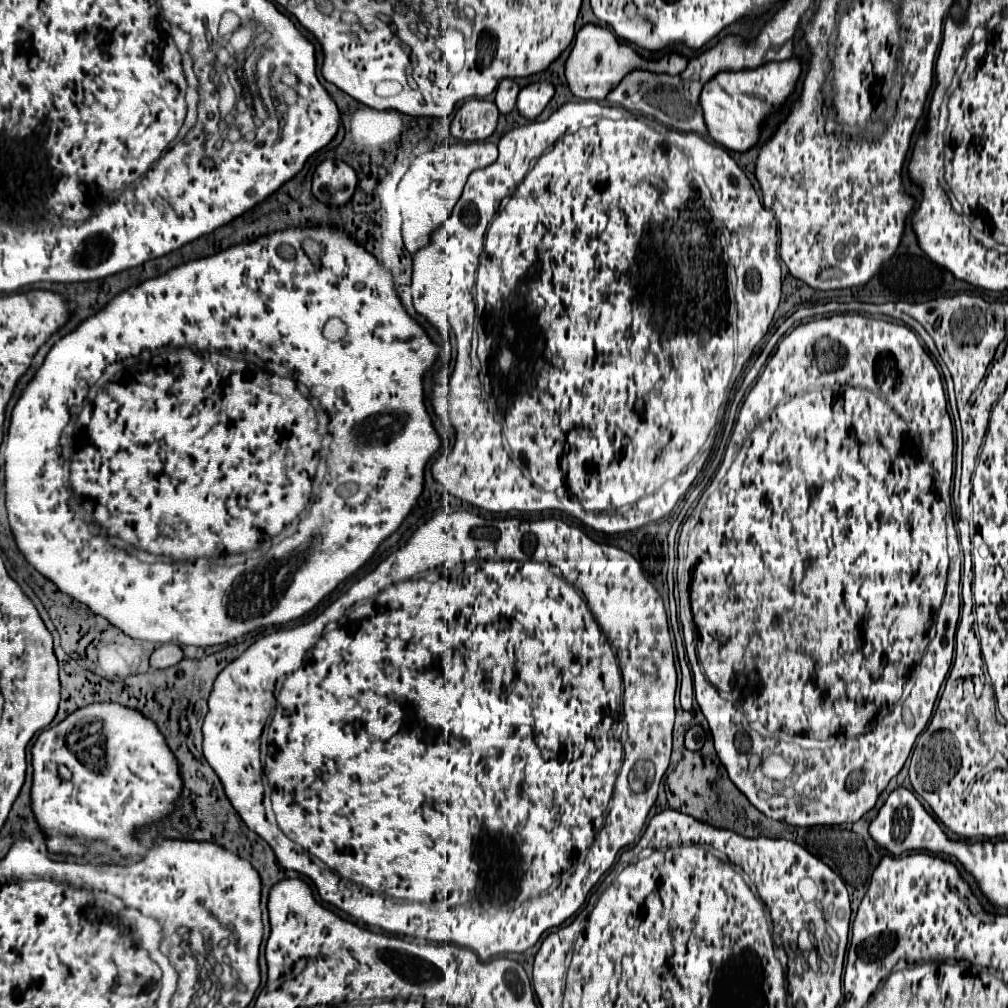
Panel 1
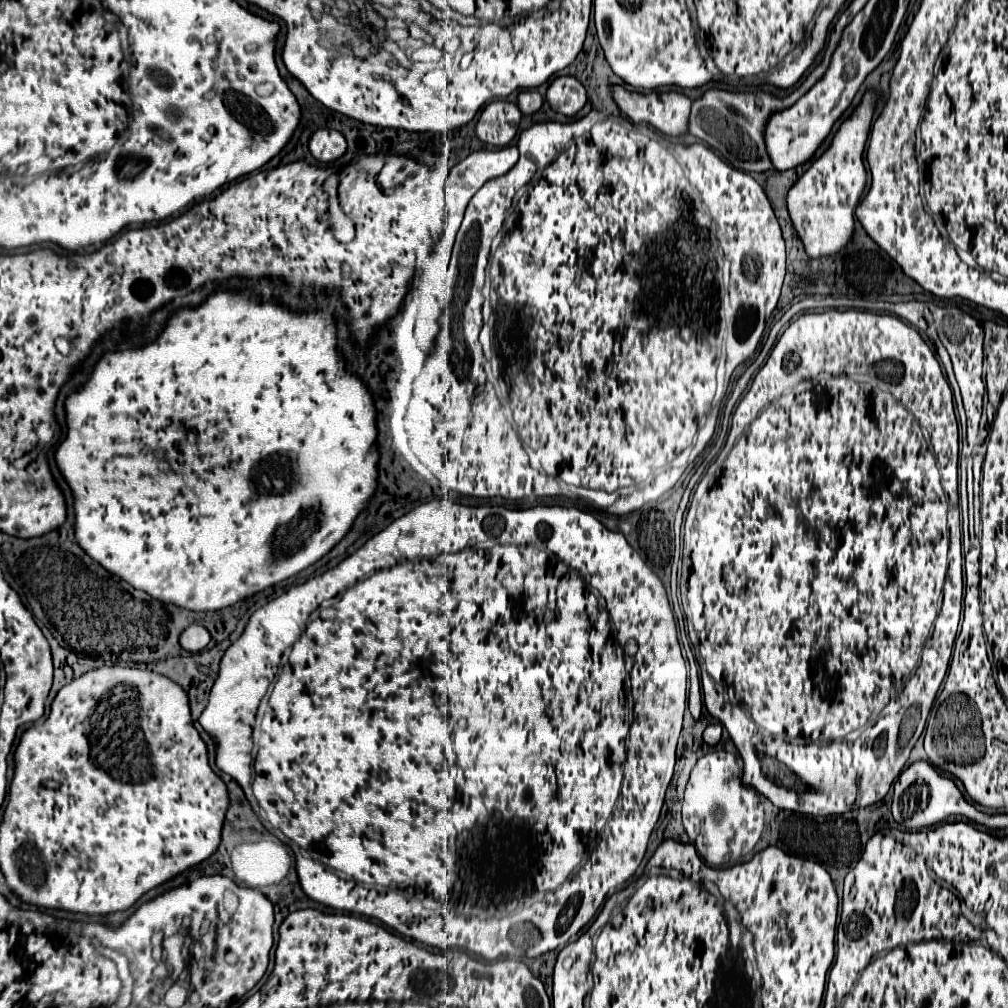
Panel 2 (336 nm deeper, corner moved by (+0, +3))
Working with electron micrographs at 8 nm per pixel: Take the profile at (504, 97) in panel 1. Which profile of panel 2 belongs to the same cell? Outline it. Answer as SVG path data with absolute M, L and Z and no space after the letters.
M522 91L518 97L518 107L524 115L536 113L544 105L544 97L538 91Z

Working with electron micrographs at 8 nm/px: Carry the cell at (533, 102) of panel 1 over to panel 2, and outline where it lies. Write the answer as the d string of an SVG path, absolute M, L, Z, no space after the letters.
M558 77L550 83L546 91L550 107L562 115L576 115L588 101L584 85L574 77Z

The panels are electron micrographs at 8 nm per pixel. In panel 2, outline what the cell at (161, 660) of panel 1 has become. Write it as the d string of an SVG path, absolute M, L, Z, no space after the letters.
M190 625L180 637L180 645L192 653L202 651L208 643L210 643L210 631L202 625Z

